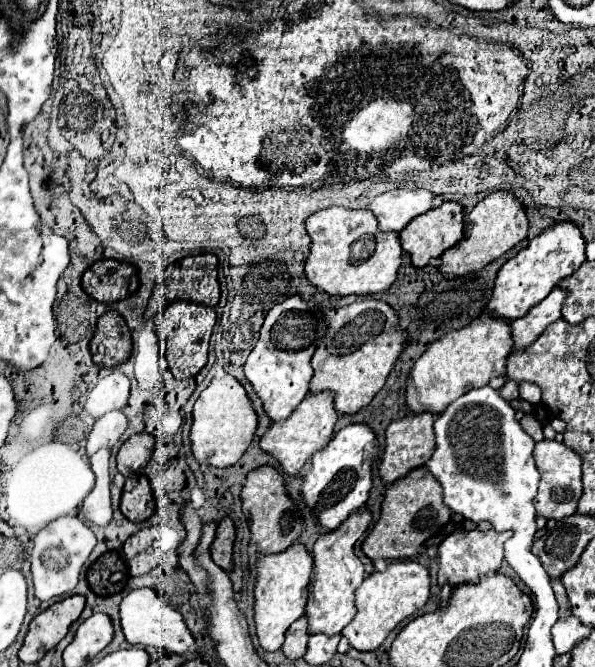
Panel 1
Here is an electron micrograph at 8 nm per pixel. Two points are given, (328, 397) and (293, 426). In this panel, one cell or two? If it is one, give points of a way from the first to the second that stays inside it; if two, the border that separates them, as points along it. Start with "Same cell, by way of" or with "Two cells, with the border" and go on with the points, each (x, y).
Same cell, by way of (310, 412)

